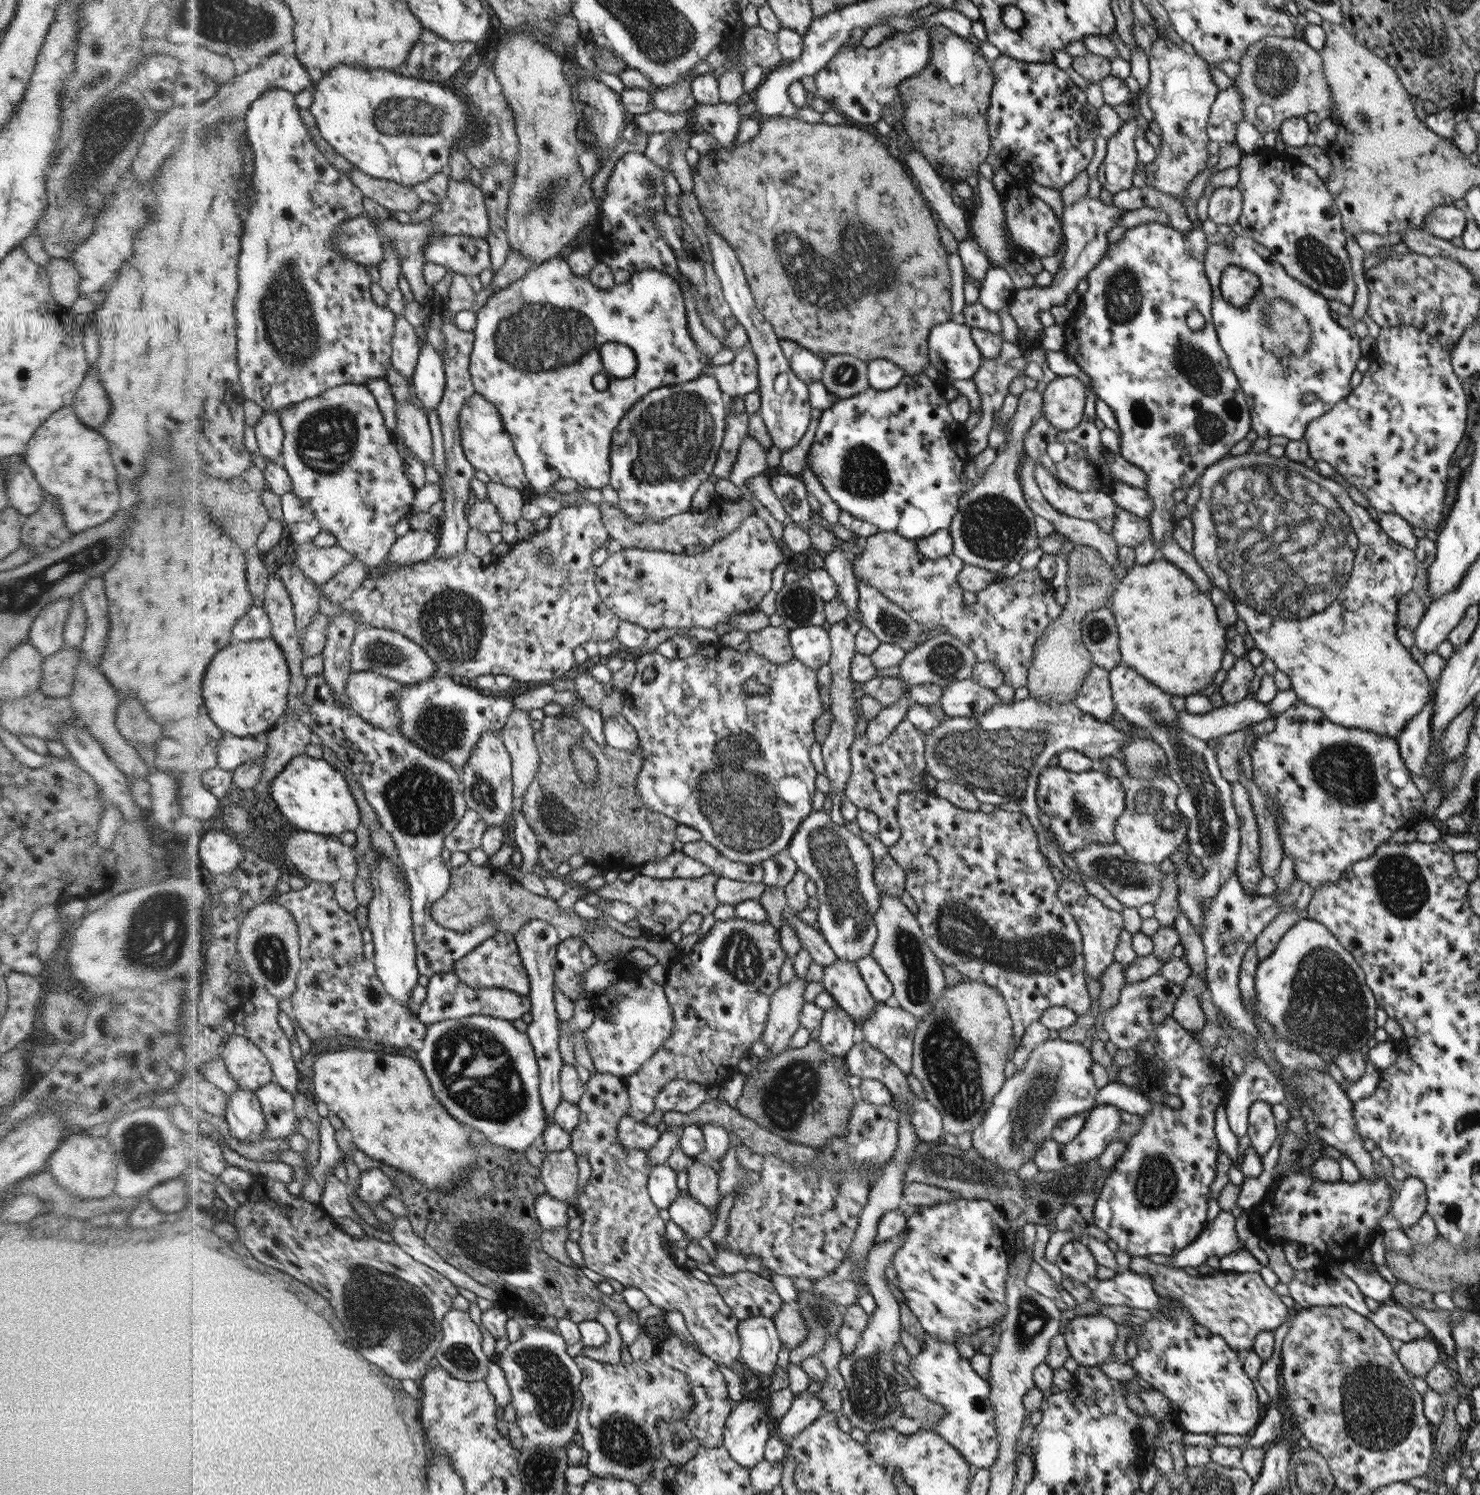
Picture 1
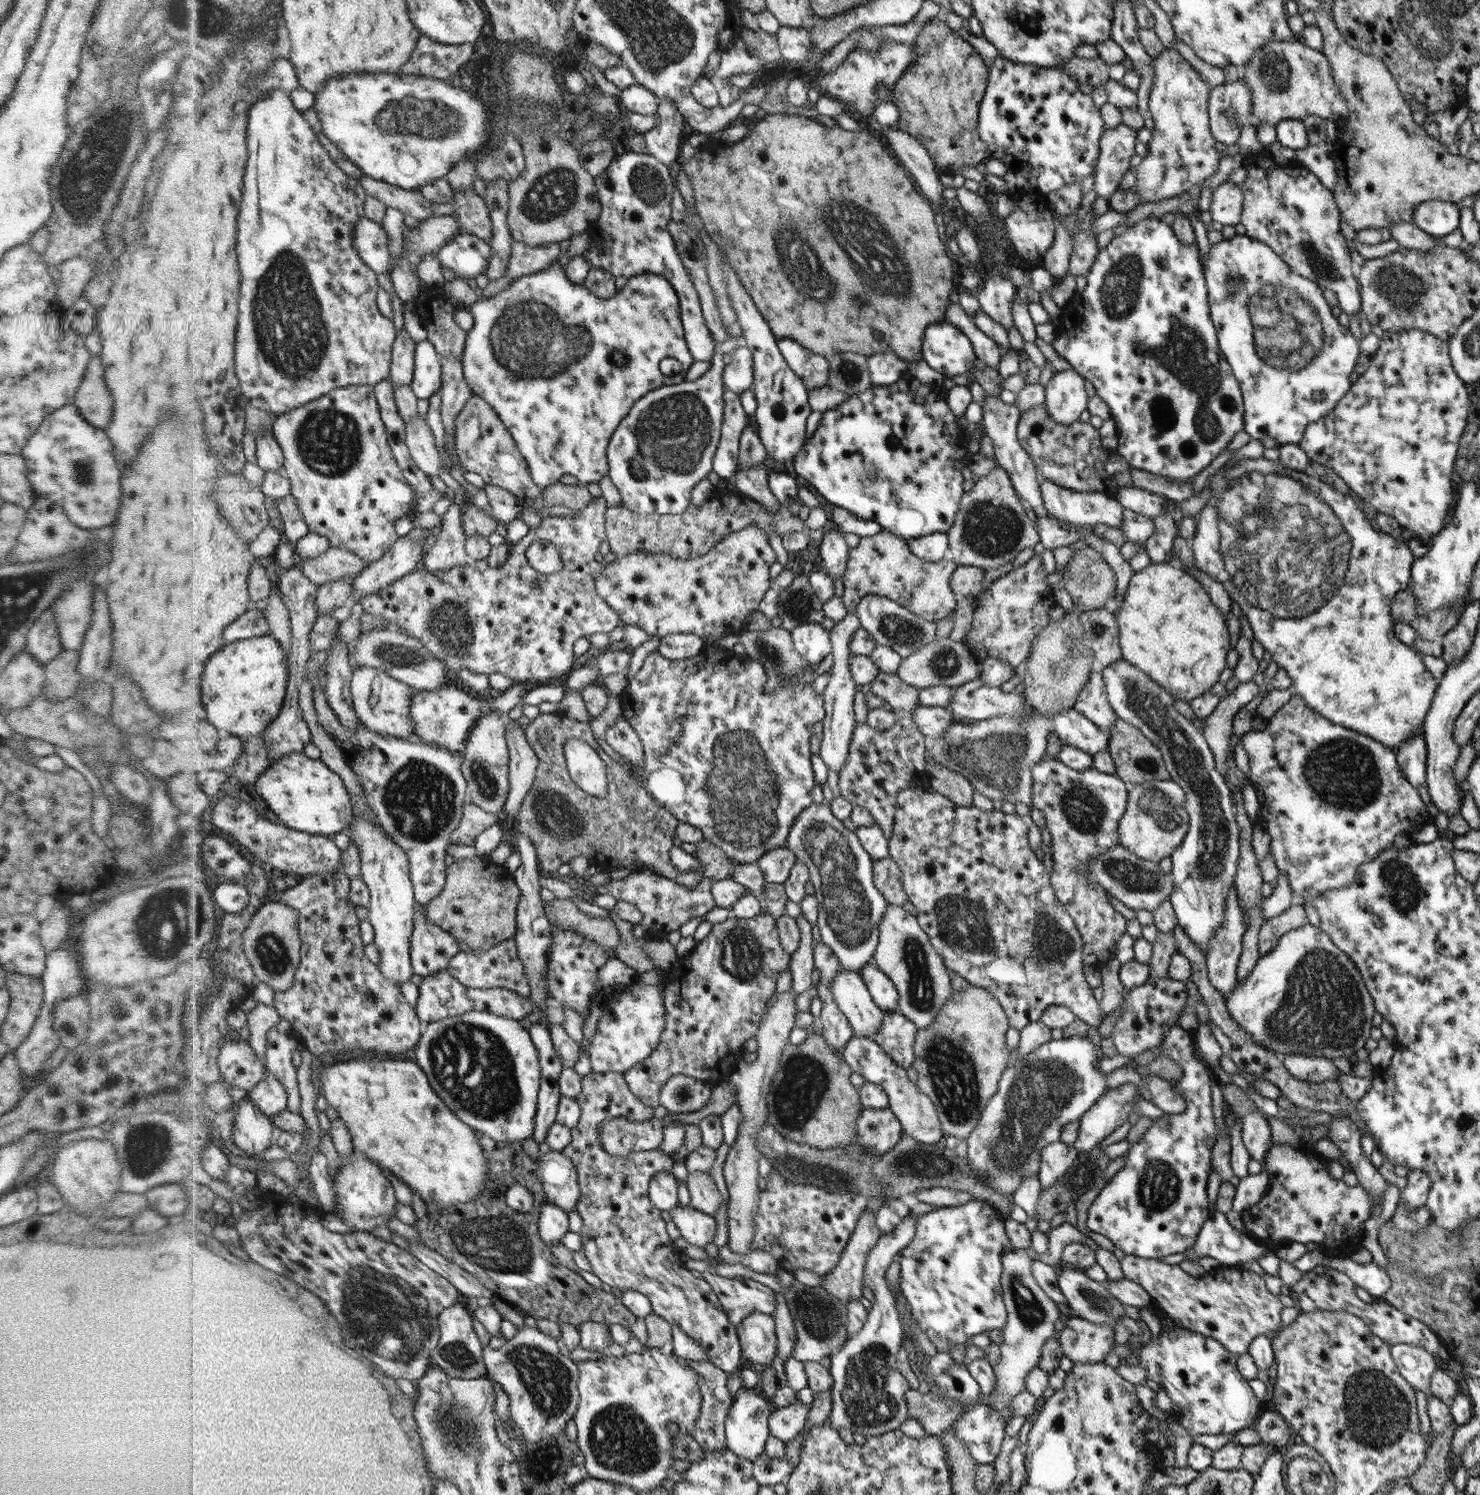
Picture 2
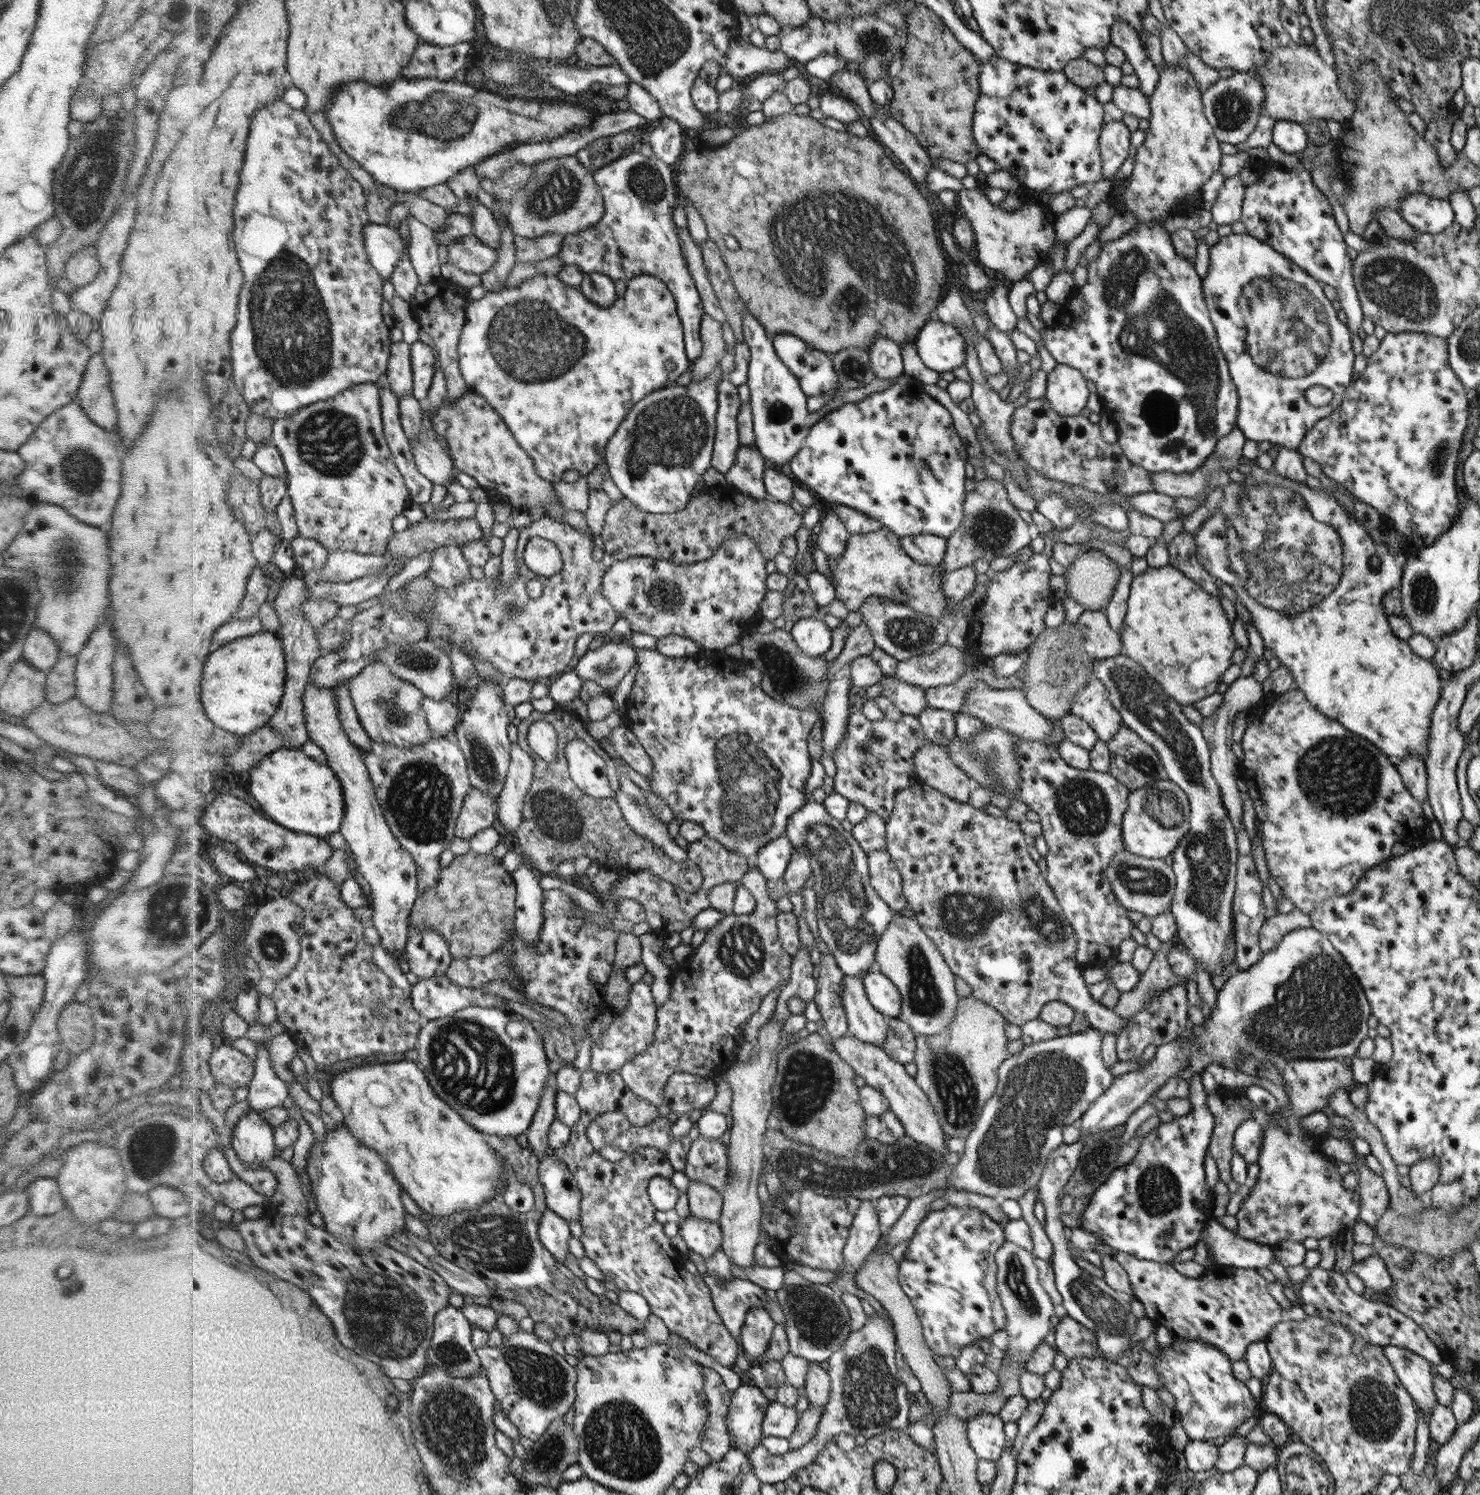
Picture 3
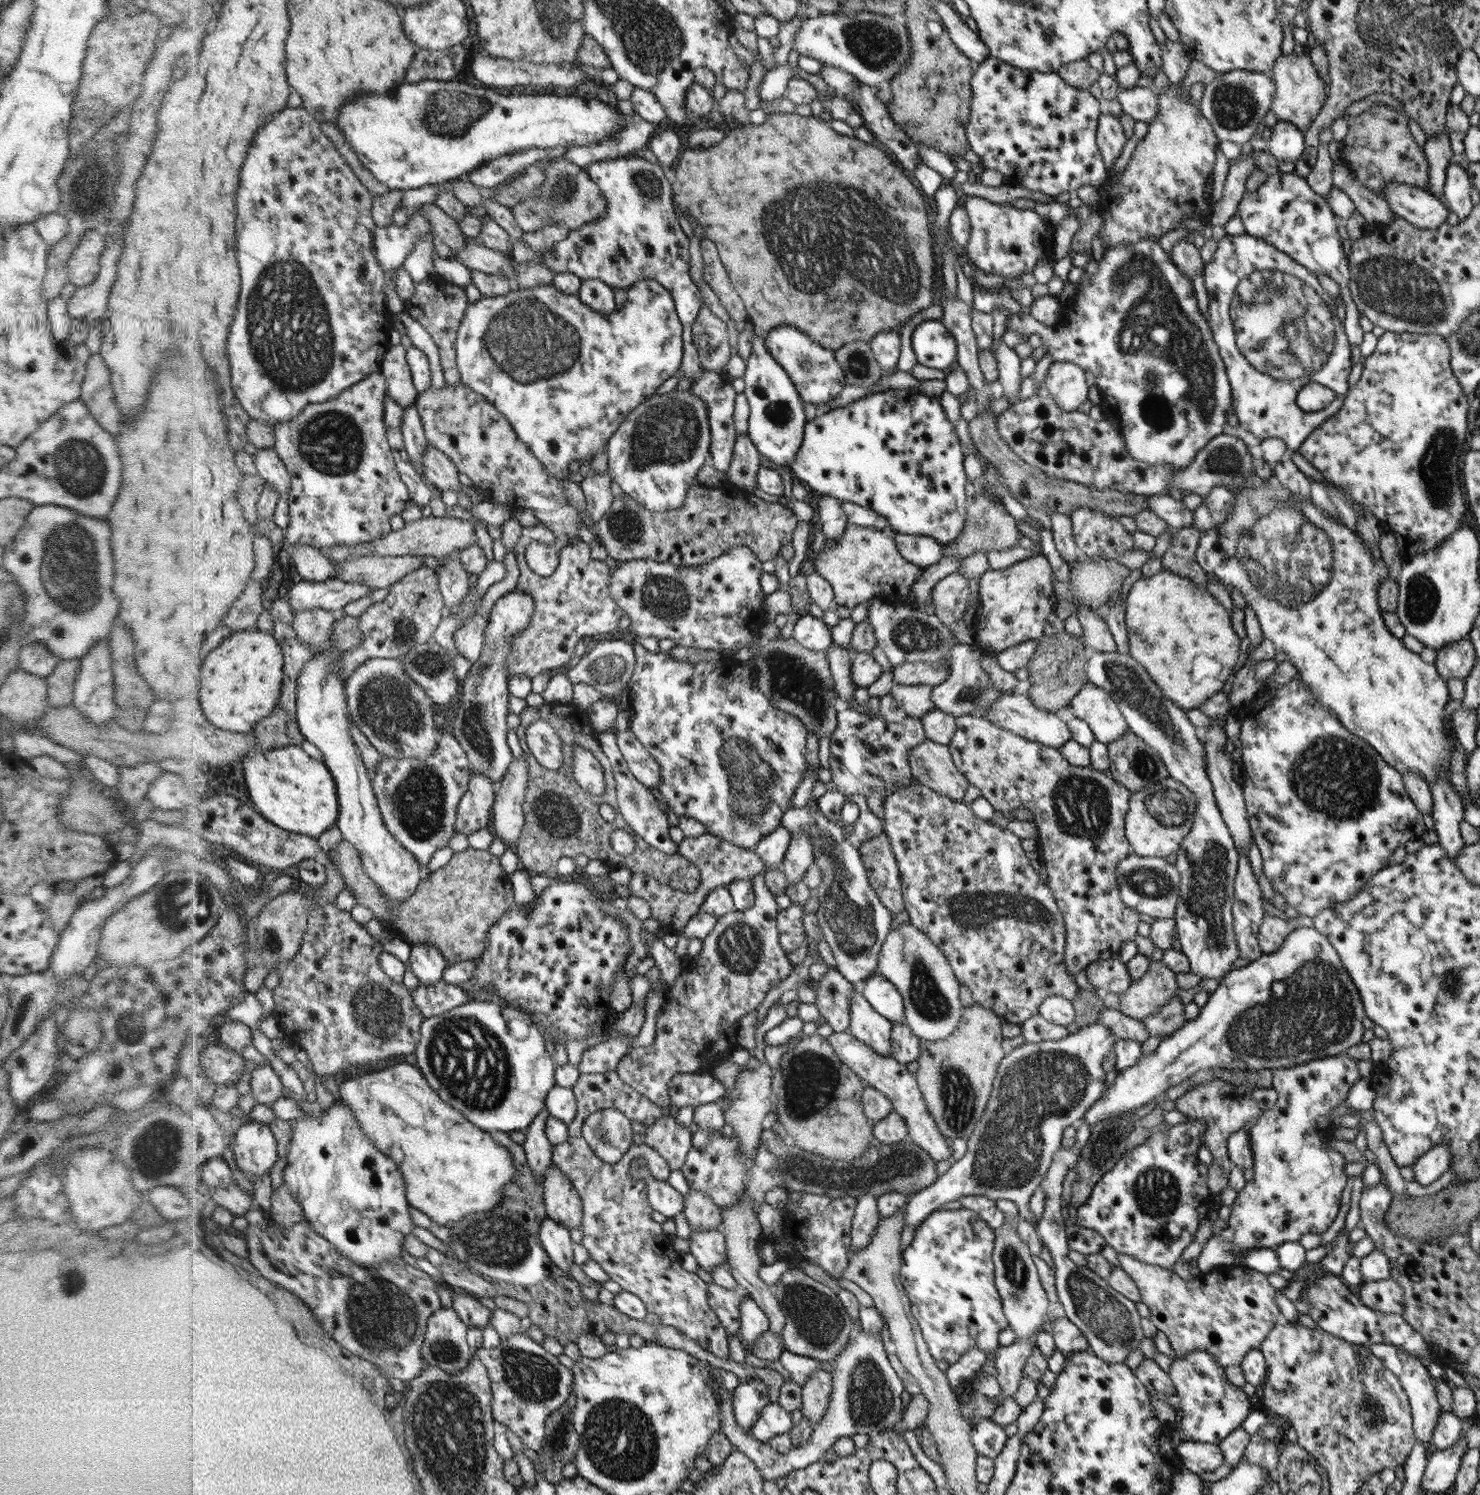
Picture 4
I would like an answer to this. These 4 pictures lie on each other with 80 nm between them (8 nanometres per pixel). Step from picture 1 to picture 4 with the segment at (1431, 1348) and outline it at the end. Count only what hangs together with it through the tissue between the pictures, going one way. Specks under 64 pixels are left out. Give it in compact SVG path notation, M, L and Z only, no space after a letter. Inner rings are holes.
M1367 1344L1367 1346L1370 1347L1374 1357L1380 1359L1384 1363L1384 1367L1390 1370L1400 1381L1410 1402L1416 1441L1422 1443L1426 1447L1426 1451L1433 1451L1432 1433L1434 1433L1434 1429L1438 1425L1438 1418L1442 1411L1437 1400L1435 1381L1430 1375L1428 1363L1396 1346L1387 1344Z

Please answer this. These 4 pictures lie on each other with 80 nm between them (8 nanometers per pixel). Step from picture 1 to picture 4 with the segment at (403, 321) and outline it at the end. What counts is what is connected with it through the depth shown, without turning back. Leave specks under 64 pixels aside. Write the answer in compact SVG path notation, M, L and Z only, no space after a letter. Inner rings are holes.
M393 344L385 358L382 372L389 380L391 398L396 399L402 407L412 407L419 401L420 392L415 385L413 370L408 360L408 349L401 344Z

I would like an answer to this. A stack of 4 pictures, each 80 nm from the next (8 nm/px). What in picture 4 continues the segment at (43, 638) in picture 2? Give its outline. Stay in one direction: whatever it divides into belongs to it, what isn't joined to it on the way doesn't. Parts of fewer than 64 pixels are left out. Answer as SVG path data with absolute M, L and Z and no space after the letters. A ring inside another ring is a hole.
M29 642L19 650L19 667L46 679L59 659L43 642Z

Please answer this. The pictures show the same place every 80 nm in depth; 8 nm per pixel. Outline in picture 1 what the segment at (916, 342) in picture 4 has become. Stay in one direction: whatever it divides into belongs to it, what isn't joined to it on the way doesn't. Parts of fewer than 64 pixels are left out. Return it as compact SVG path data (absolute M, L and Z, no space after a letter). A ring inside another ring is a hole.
M952 320L931 330L930 363L950 379L972 379L982 364L982 352L971 337L971 329Z

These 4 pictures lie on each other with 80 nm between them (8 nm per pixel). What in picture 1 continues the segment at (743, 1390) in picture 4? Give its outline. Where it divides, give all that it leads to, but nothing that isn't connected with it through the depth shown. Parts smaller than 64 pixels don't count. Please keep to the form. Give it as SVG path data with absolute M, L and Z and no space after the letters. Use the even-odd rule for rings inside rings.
M744 1396L727 1418L724 1448L740 1466L751 1469L763 1461L772 1435L773 1426L766 1408Z

